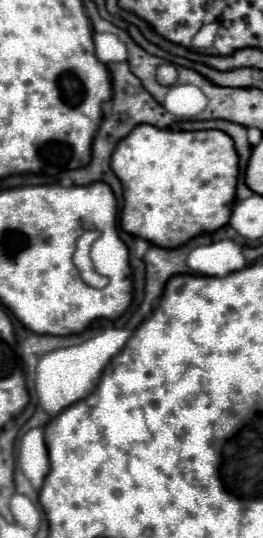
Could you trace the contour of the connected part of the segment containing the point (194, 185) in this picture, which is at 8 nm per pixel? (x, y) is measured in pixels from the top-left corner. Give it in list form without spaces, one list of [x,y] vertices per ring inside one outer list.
[[[137,125],[129,137],[121,139],[111,155],[111,169],[123,185],[121,229],[163,249],[179,249],[197,235],[213,233],[227,225],[235,201],[239,159],[233,139],[217,129],[209,131],[169,131],[153,125]]]

